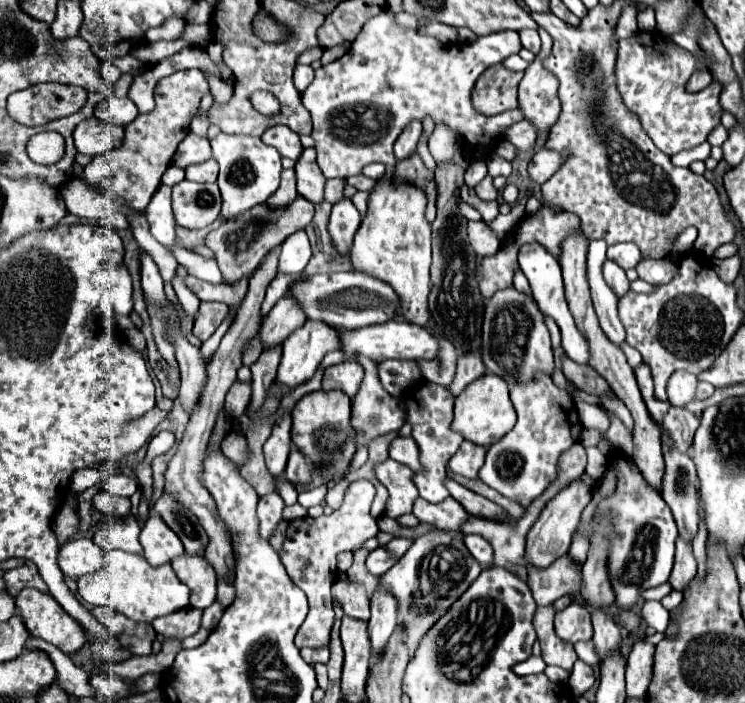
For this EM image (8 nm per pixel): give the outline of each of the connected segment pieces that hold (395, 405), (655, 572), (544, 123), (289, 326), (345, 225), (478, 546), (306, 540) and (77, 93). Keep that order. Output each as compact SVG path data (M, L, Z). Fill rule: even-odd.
M358 359L358 363L364 367L366 375L352 401L352 427L356 431L356 447L362 447L362 445L368 445L374 437L386 435L390 431L398 431L406 423L406 405L382 389L374 361Z
M614 453L608 461L608 467L616 473L616 489L596 505L596 511L588 523L578 523L576 535L592 539L596 525L602 519L608 519L612 527L608 535L608 577L616 595L616 607L630 611L642 599L642 591L668 581L674 563L674 541L678 531L672 511L660 497L660 491L654 491L642 473L632 469L628 457Z
M538 27L538 33L542 39L542 51L524 71L524 79L520 81L518 89L518 103L520 111L524 113L524 119L528 119L538 133L542 133L550 131L556 125L560 117L560 99L558 99L558 79L554 79L554 75L550 75L550 71L546 71L542 63L538 63L542 55L550 53L552 39L544 27Z
M286 293L262 321L262 327L258 333L262 351L282 345L296 329L304 325L304 321L306 321L306 315L298 307L298 301L290 293Z
M342 199L340 203L336 203L332 207L332 215L330 215L330 223L328 223L328 233L332 237L332 243L334 243L336 251L342 257L348 255L360 223L362 223L362 217L360 217L358 209L352 205L350 199Z
M464 535L464 545L468 547L468 551L474 555L474 559L486 569L486 567L492 567L492 559L494 559L494 555L492 555L492 547L490 547L490 543L484 539L484 537L480 537L480 535Z
M358 479L358 481L350 483L342 507L336 509L332 515L322 515L318 519L302 517L302 519L290 521L284 547L278 555L284 563L290 579L306 593L308 603L310 603L310 611L306 615L306 621L302 623L302 627L296 633L296 645L298 647L310 647L310 649L328 647L330 631L334 625L334 609L332 609L330 589L338 579L336 555L340 551L354 551L366 539L376 537L378 525L370 517L370 505L374 501L374 495L376 495L374 485L366 479Z
M38 83L8 97L8 115L22 125L44 125L80 111L86 91L74 85Z

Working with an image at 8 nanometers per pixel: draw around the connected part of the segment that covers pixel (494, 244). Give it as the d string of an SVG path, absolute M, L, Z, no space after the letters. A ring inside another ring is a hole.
M470 221L468 223L468 239L470 239L470 247L474 249L476 269L480 269L480 263L484 257L496 255L500 251L500 241L486 227L484 221Z

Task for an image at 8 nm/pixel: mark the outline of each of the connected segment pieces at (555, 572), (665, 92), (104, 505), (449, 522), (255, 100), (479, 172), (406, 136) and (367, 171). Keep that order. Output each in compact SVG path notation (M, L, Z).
M568 555L558 559L558 563L552 563L546 571L528 569L528 587L540 607L552 605L558 597L568 595L570 591L578 591L580 583L580 569L568 559Z
M638 31L638 35L632 39L620 39L616 61L618 91L626 107L642 119L642 127L646 129L654 145L666 155L676 155L684 149L698 147L720 123L722 109L718 105L718 83L712 81L712 85L708 85L700 93L686 91L686 83L696 69L700 69L696 59L682 47L666 43L660 31Z
M100 489L92 501L94 501L94 505L96 505L102 513L108 513L108 515L112 515L112 517L116 517L116 519L124 517L124 515L130 511L130 499L110 495L110 493L104 491L104 489Z
M418 497L414 503L414 515L420 521L430 523L438 529L446 529L446 531L458 531L458 527L464 523L464 519L468 519L466 509L452 497L444 499L444 503L438 503L438 505L432 505L432 503L424 501L422 497Z
M257 91L250 98L254 108L264 115L276 115L280 111L279 101L271 94L265 91Z
M470 161L470 167L466 171L466 183L470 187L476 187L478 181L486 177L486 161Z
M410 123L410 127L406 127L406 131L402 131L398 141L394 143L394 155L398 161L416 153L420 133L422 133L422 123Z
M382 163L366 165L366 167L364 167L364 171L362 171L362 175L372 177L372 179L382 179L386 173L388 173L388 169L386 169L386 165L382 165Z

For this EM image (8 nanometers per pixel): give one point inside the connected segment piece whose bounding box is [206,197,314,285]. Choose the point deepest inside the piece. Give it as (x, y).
(239, 247)

